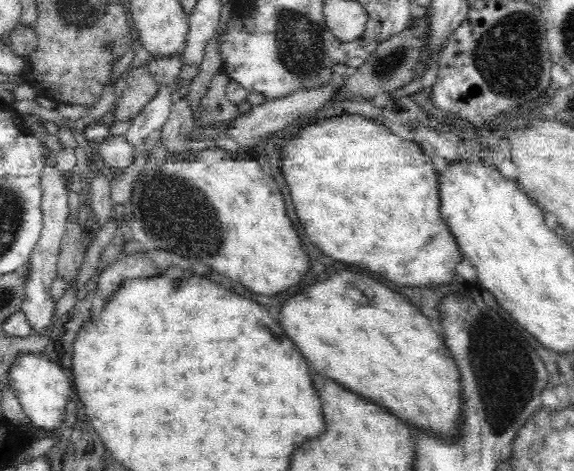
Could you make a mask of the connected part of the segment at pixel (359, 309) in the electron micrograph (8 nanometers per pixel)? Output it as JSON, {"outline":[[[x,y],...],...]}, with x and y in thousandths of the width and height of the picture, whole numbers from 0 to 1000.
{"outline":[[[584,577],[566,599],[552,599],[545,607],[531,611],[528,620],[514,624],[510,633],[503,633],[493,645],[488,696],[493,699],[495,707],[524,745],[538,777],[545,777],[542,781],[545,790],[556,790],[563,800],[578,805],[584,813],[596,817],[598,824],[610,828],[613,834],[639,845],[639,851],[650,854],[653,849],[653,858],[667,858],[667,866],[674,866],[681,881],[707,894],[713,907],[723,902],[726,909],[751,911],[765,928],[779,928],[780,919],[789,921],[801,909],[801,879],[807,875],[801,845],[801,790],[791,764],[786,764],[786,749],[780,745],[779,732],[772,730],[772,715],[765,713],[763,703],[758,701],[753,682],[740,662],[733,662],[723,650],[716,650],[702,628],[695,628],[685,616],[664,607],[660,599],[653,599],[653,594],[639,590],[639,586],[618,582],[618,577]]]}

